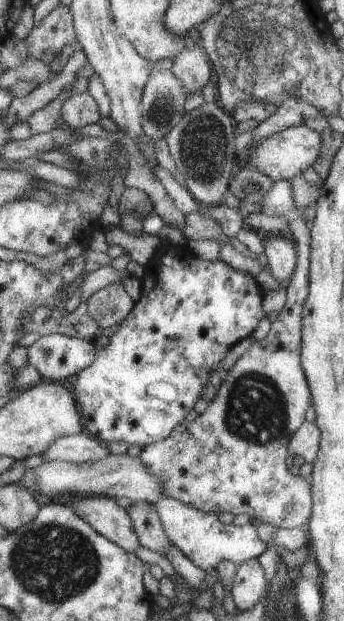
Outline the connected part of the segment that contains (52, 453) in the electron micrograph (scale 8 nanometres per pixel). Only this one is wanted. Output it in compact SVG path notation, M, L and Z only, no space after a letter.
M88 433L64 436L55 440L45 452L41 452L45 461L58 460L71 463L86 463L101 460L109 455L107 445L101 443Z

